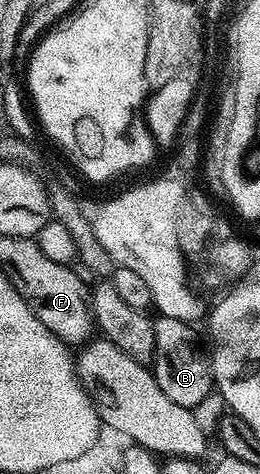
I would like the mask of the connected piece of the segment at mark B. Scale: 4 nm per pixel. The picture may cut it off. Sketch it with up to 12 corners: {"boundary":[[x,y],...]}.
{"boundary":[[159,316],[152,370],[161,391],[194,411],[212,365],[189,324]]}

